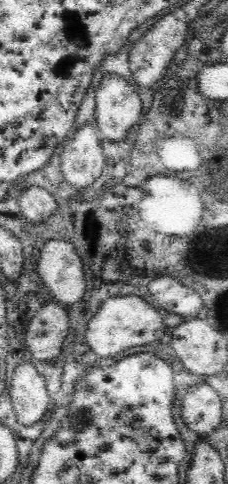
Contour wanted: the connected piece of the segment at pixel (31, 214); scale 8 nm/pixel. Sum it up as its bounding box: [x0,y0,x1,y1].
[18,186,58,224]

